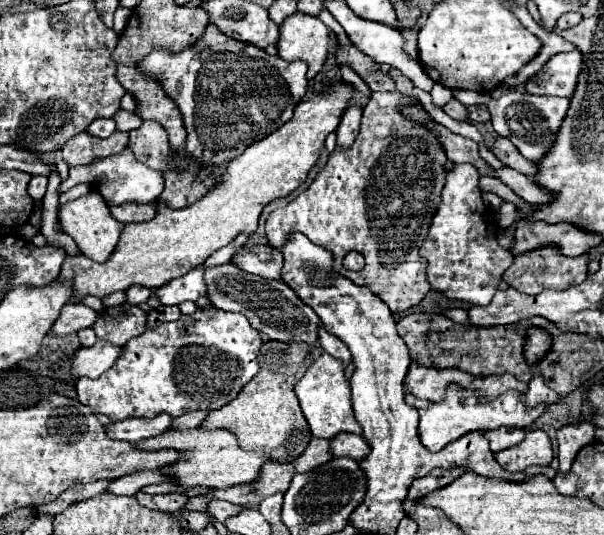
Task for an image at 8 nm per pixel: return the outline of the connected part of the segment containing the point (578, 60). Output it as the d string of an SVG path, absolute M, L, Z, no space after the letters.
M578 50L560 52L542 68L542 72L534 74L534 78L526 82L526 90L530 94L570 98L576 90L580 70L582 70L582 54Z

